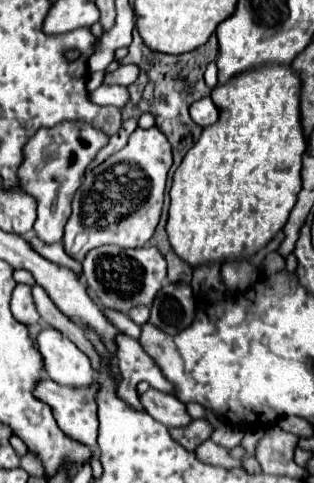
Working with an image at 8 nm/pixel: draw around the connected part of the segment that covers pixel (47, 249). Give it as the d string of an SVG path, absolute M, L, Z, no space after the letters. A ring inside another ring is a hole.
M37 237L31 238L29 242L31 242L31 246L35 248L35 251L44 258L68 268L75 266L73 270L79 274L79 262L75 262L75 260L65 252L62 242L47 245L44 242L39 242Z

